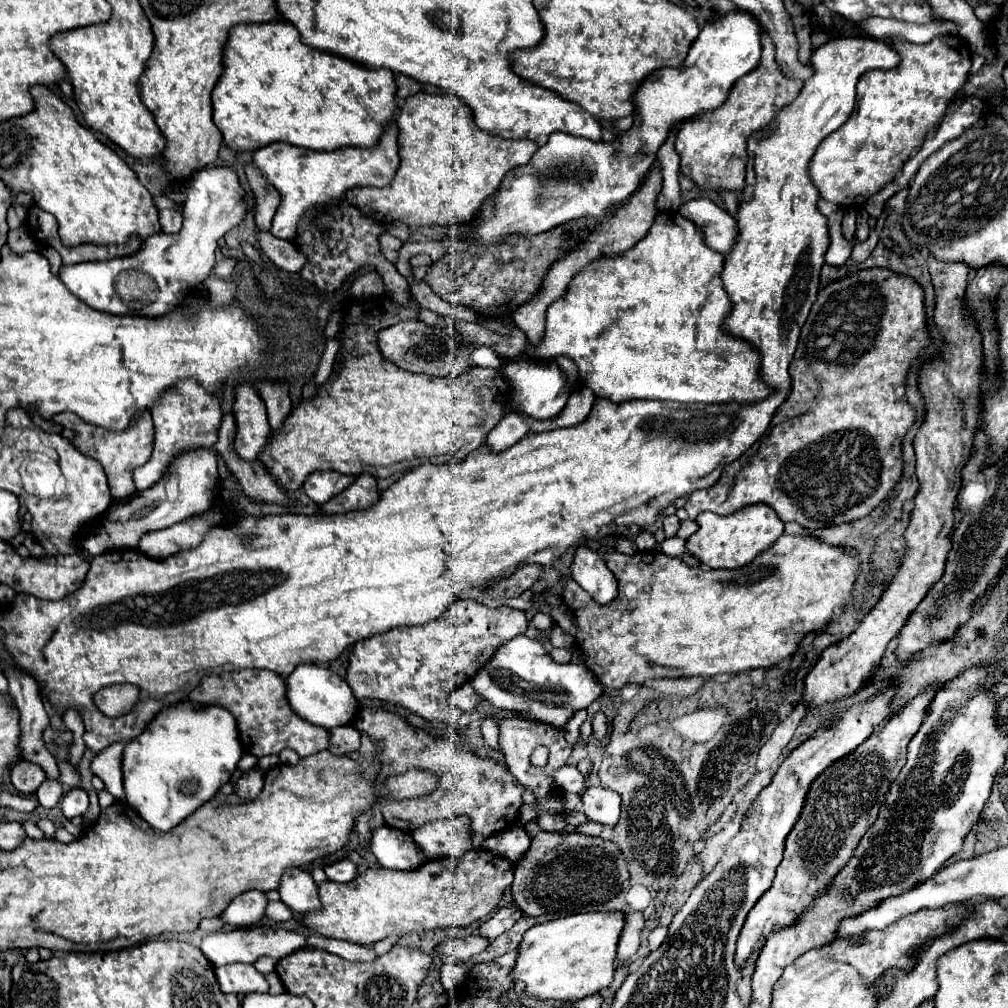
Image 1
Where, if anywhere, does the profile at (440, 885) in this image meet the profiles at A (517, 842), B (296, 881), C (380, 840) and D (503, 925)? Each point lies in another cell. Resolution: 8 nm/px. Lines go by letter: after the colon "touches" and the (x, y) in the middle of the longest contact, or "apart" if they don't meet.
A: touches (498, 855)
B: touches (320, 901)
C: touches (401, 869)
D: touches (490, 914)

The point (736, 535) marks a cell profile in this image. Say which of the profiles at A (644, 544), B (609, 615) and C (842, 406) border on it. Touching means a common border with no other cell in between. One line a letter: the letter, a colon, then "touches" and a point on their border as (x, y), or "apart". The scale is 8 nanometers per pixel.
A: apart
B: touches (742, 565)
C: touches (740, 509)

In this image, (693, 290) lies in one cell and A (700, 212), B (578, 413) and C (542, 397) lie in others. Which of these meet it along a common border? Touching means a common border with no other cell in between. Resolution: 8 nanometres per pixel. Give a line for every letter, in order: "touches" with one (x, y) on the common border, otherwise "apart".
A: touches (703, 232)
B: touches (589, 388)
C: touches (538, 357)

